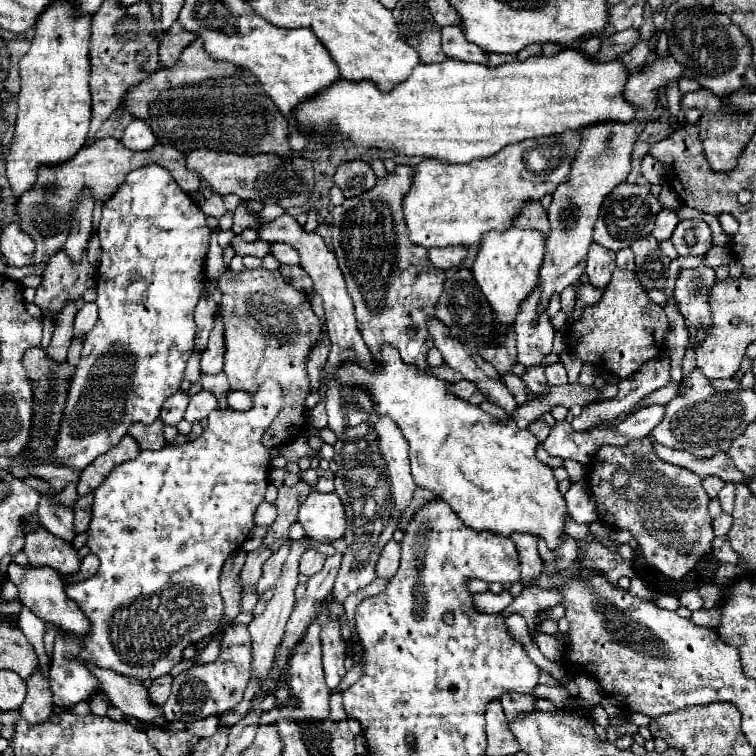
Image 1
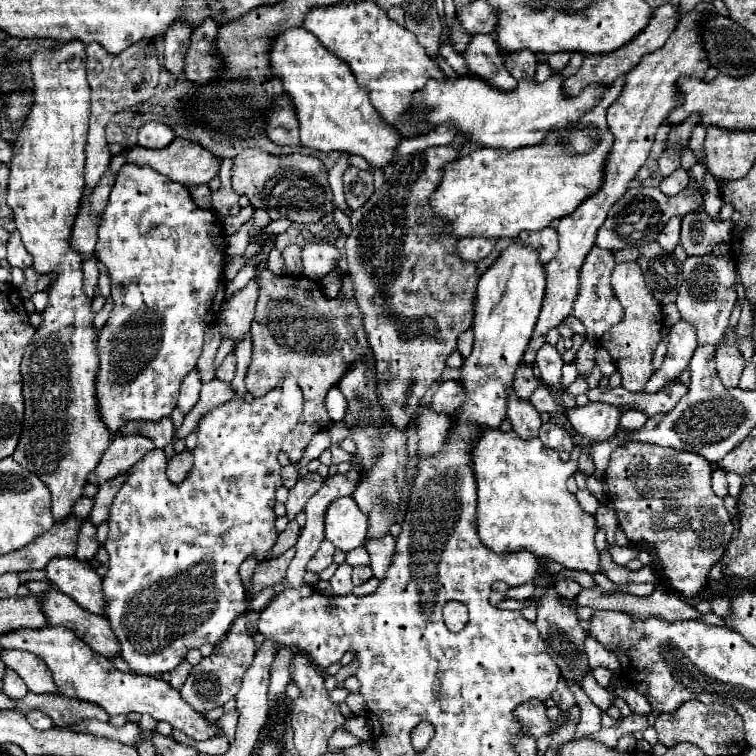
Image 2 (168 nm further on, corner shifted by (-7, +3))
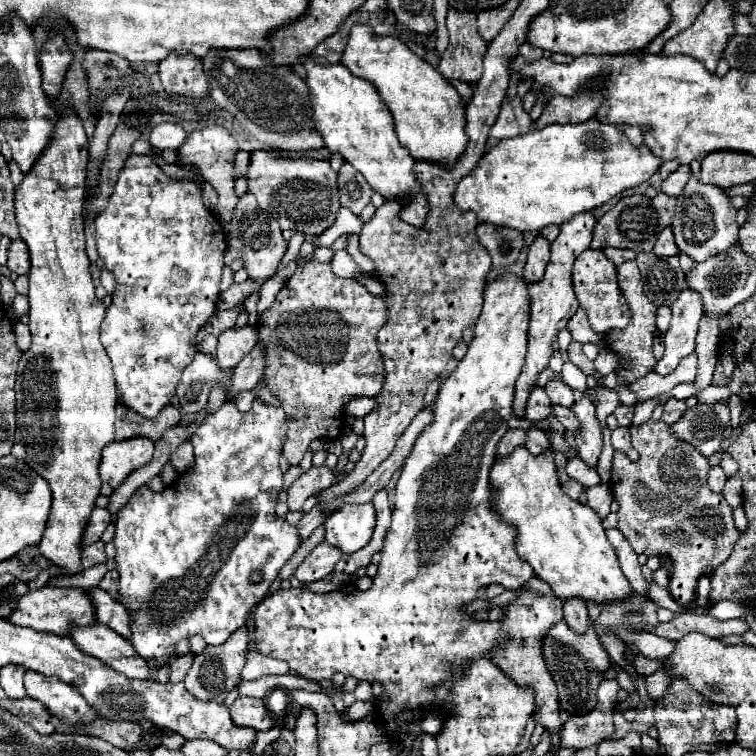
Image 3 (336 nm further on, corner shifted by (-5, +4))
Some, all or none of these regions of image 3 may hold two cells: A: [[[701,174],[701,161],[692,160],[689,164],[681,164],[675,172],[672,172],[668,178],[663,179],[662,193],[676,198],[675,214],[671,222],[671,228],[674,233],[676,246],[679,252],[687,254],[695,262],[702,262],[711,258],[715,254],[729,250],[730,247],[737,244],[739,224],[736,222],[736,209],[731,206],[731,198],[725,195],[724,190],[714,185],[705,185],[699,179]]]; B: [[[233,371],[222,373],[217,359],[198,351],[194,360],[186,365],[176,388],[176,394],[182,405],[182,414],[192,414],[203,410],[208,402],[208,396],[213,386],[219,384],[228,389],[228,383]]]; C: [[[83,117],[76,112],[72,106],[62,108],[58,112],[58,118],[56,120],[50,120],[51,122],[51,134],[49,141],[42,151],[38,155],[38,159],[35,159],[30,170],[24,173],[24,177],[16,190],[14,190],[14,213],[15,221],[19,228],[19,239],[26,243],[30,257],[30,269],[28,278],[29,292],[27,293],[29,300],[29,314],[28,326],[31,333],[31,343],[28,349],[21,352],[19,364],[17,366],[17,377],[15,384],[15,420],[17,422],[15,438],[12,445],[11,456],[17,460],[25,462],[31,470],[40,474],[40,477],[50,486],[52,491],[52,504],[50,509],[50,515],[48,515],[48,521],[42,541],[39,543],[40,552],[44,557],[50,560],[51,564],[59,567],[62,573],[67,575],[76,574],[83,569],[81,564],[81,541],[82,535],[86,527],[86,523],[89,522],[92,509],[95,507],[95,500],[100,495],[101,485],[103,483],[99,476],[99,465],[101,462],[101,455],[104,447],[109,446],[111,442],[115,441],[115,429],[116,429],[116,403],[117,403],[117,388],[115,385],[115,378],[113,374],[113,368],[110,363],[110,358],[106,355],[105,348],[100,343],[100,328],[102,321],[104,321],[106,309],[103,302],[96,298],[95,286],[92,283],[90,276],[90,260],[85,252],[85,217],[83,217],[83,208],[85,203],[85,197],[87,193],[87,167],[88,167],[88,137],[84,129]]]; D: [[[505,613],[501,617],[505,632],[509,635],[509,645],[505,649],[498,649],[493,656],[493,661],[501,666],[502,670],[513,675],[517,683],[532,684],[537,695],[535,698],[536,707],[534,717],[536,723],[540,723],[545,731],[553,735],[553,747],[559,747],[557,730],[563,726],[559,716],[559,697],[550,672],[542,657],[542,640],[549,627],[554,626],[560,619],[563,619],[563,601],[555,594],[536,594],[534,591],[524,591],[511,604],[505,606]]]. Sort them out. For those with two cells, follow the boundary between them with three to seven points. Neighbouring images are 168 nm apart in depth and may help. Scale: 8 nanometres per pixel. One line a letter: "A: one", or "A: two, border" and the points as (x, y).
A: two, border (690, 165), (691, 176), (676, 198)
B: one
C: one
D: one

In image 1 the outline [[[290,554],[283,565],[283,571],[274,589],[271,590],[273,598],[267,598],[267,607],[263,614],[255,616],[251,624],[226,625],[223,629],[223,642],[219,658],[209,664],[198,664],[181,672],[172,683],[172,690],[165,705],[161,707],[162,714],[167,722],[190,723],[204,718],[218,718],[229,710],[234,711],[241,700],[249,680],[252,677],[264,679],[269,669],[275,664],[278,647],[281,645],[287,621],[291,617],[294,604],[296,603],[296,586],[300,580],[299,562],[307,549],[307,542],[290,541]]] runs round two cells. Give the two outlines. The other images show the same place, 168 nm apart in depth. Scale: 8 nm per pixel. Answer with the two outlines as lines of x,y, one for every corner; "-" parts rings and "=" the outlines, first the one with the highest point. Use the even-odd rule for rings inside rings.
290,541
290,554
287,557
285,564
283,565
283,571
279,577
274,589
271,590
273,598
267,598
267,607
263,614
255,616
251,624
248,624
248,631
250,635
250,642
252,647
252,671
255,677
258,679
264,679
269,673
269,669
275,664
275,657
277,656
278,647
281,645
283,635
285,635
285,627
287,621
291,617
294,604
296,603
296,586
300,580
299,577
299,562
304,552
307,549
307,542
=
226,625
223,629
223,642
219,658
209,664
198,664
181,672
172,683
172,690
165,705
161,707
162,714
167,722
190,723
204,718
218,718
229,710
234,711
241,700
249,680
254,677
252,671
252,647
248,626

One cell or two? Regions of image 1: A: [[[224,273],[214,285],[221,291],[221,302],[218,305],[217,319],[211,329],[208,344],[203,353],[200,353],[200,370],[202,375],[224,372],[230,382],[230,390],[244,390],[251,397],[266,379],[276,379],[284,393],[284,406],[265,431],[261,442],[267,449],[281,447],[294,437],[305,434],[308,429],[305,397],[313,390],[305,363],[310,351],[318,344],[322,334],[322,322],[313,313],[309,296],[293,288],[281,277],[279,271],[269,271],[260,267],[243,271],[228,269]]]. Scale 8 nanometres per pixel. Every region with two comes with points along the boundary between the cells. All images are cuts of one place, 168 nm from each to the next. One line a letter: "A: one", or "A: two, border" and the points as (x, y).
A: two, border (217, 318), (221, 321), (223, 329), (224, 354), (222, 371)

